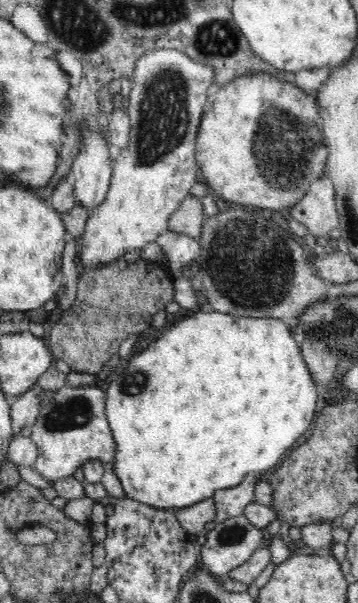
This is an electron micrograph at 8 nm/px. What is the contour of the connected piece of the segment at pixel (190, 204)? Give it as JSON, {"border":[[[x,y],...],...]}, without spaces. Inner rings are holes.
{"border":[[[188,195],[171,215],[167,223],[168,231],[180,233],[193,239],[198,239],[203,229],[203,222],[206,219],[201,199]]]}

